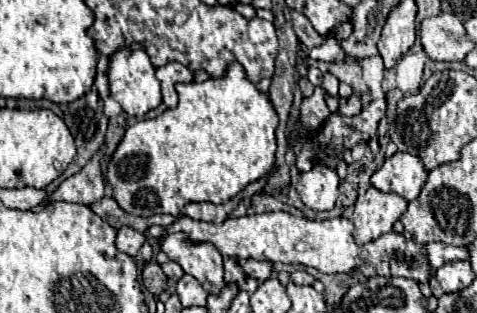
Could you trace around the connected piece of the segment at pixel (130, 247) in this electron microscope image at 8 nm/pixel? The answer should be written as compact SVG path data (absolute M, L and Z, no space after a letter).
M122 227L122 229L118 229L116 247L118 247L122 253L130 255L130 257L134 257L134 255L140 251L140 247L144 245L144 241L146 241L144 233L134 231L132 227Z

